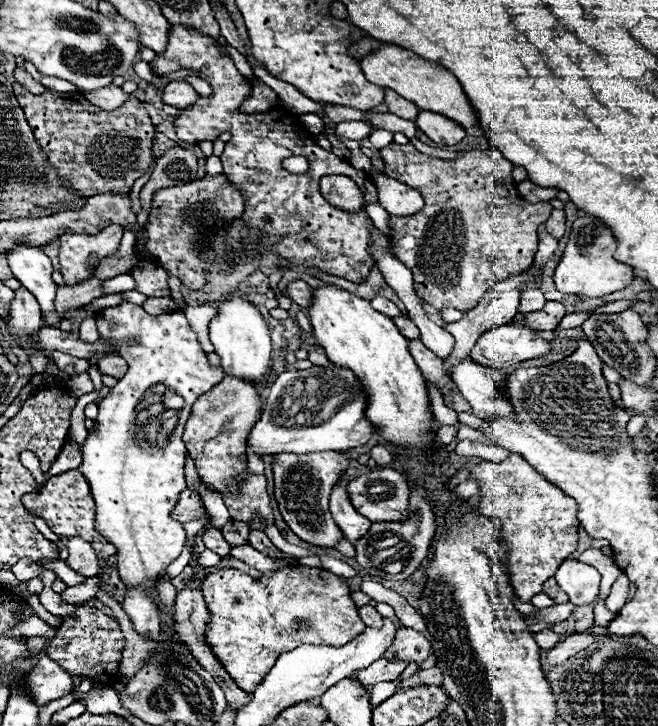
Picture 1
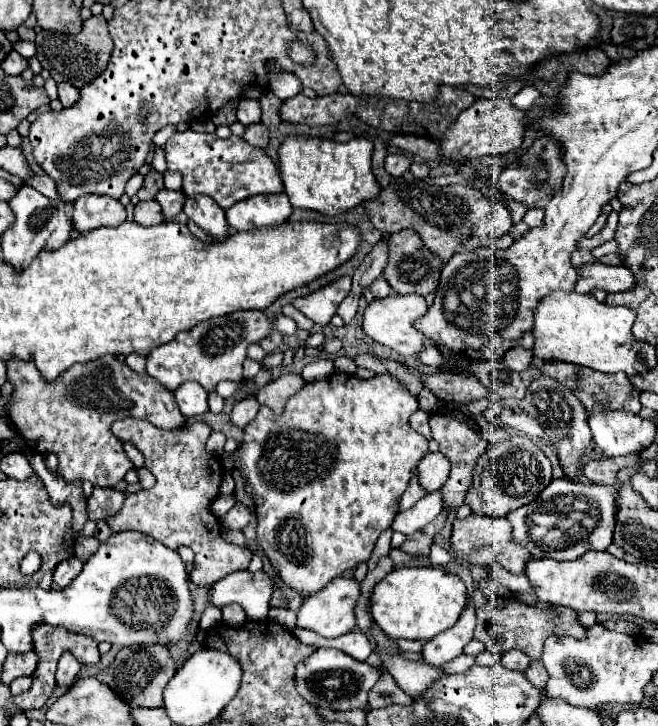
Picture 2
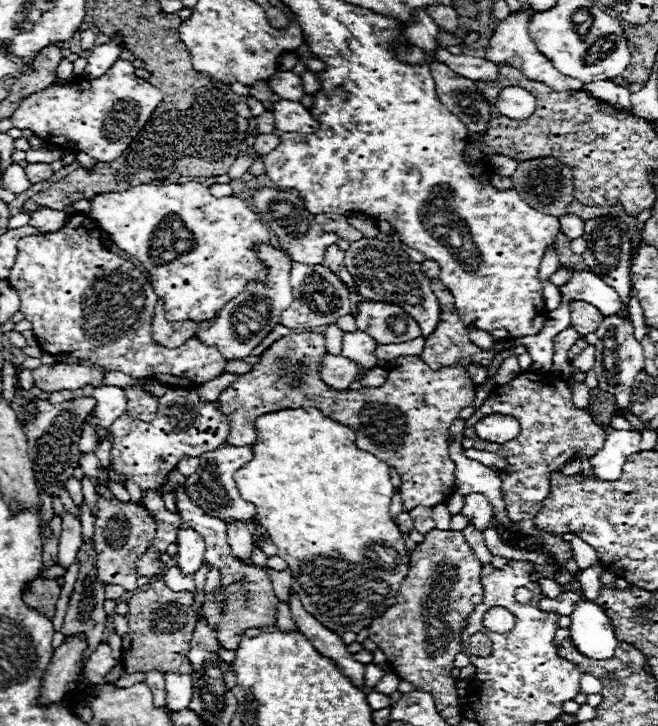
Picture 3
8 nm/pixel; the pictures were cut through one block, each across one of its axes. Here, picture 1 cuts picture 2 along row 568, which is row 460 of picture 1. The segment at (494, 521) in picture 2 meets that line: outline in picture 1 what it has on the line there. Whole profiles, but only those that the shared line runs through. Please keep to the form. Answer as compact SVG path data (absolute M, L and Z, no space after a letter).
M512 454L504 462L480 462L470 468L470 476L480 482L480 496L482 502L476 506L478 512L486 518L500 518L502 520L502 538L508 544L508 574L512 580L512 588L522 602L530 602L536 594L542 592L542 584L556 574L556 568L576 550L578 546L578 504L554 488L544 476L540 476L522 456Z

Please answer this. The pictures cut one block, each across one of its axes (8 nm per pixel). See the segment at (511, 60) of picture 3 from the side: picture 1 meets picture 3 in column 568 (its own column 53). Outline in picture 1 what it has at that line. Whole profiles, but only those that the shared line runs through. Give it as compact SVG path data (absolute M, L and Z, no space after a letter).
M42 76L42 84L48 90L54 90L54 92L76 92L74 84L66 82L66 80L60 80L60 78L54 78L54 76Z

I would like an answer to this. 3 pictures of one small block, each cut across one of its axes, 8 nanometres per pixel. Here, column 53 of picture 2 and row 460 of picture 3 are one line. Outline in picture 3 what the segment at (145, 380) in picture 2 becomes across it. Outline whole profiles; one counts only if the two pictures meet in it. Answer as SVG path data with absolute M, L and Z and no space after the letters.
M294 332L280 340L276 340L270 348L266 348L264 354L260 354L260 362L252 366L248 374L242 374L230 388L226 388L218 396L218 406L224 414L230 418L232 432L226 440L226 444L232 446L244 446L252 444L258 438L256 430L256 418L286 410L286 408L300 408L300 406L314 406L324 416L350 426L356 430L356 446L364 452L372 452L378 456L378 460L384 460L388 466L398 470L402 478L402 500L404 510L412 510L416 504L434 506L438 502L444 502L454 490L454 462L448 454L448 428L458 418L460 410L466 406L472 406L474 402L474 386L472 380L466 374L464 366L448 366L442 370L430 370L420 356L400 356L396 358L396 366L388 370L388 378L378 388L360 388L360 390L344 390L336 392L334 388L328 388L320 380L320 360L328 354L326 340L322 334L314 332Z

